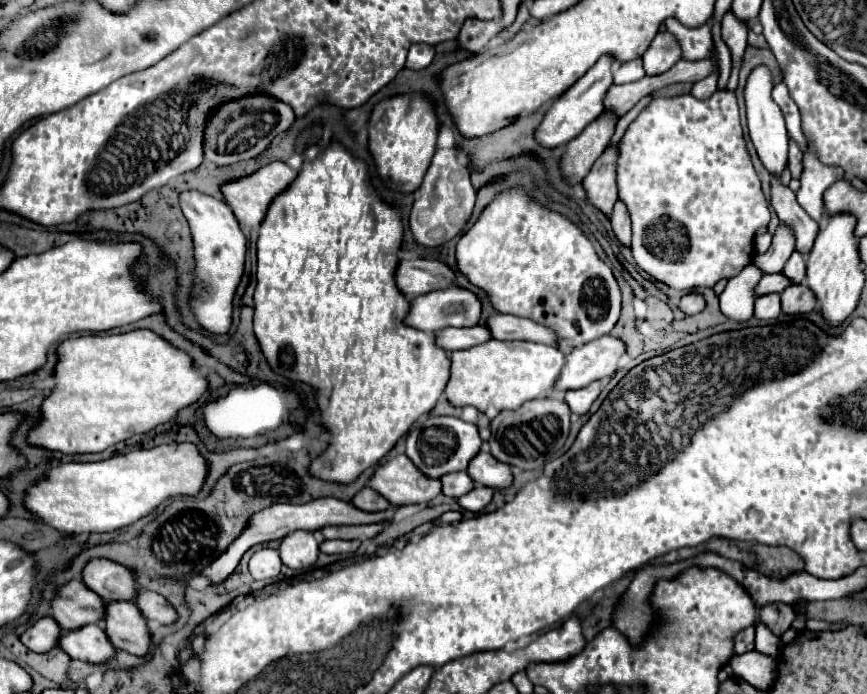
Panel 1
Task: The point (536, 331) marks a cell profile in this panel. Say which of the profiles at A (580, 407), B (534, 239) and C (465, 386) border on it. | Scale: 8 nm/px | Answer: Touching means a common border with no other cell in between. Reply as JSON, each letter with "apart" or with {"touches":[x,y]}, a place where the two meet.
{"A":"apart","B":{"touches":[535,322]},"C":{"touches":[524,340]}}

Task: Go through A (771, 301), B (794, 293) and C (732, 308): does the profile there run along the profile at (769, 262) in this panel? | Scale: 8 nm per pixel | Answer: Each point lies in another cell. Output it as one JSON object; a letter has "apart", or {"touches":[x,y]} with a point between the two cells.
{"A":"apart","B":"apart","C":{"touches":[758,267]}}

